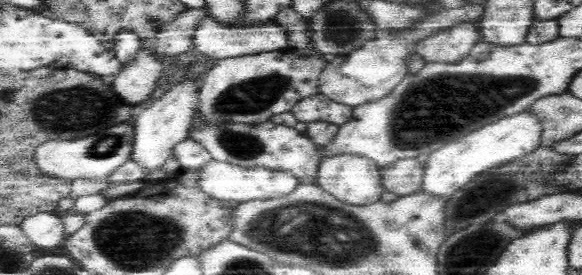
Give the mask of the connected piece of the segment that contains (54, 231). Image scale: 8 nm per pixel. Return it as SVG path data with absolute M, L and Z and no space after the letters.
M59 211L35 213L23 219L20 226L37 247L58 247L67 236L64 222L57 212Z

